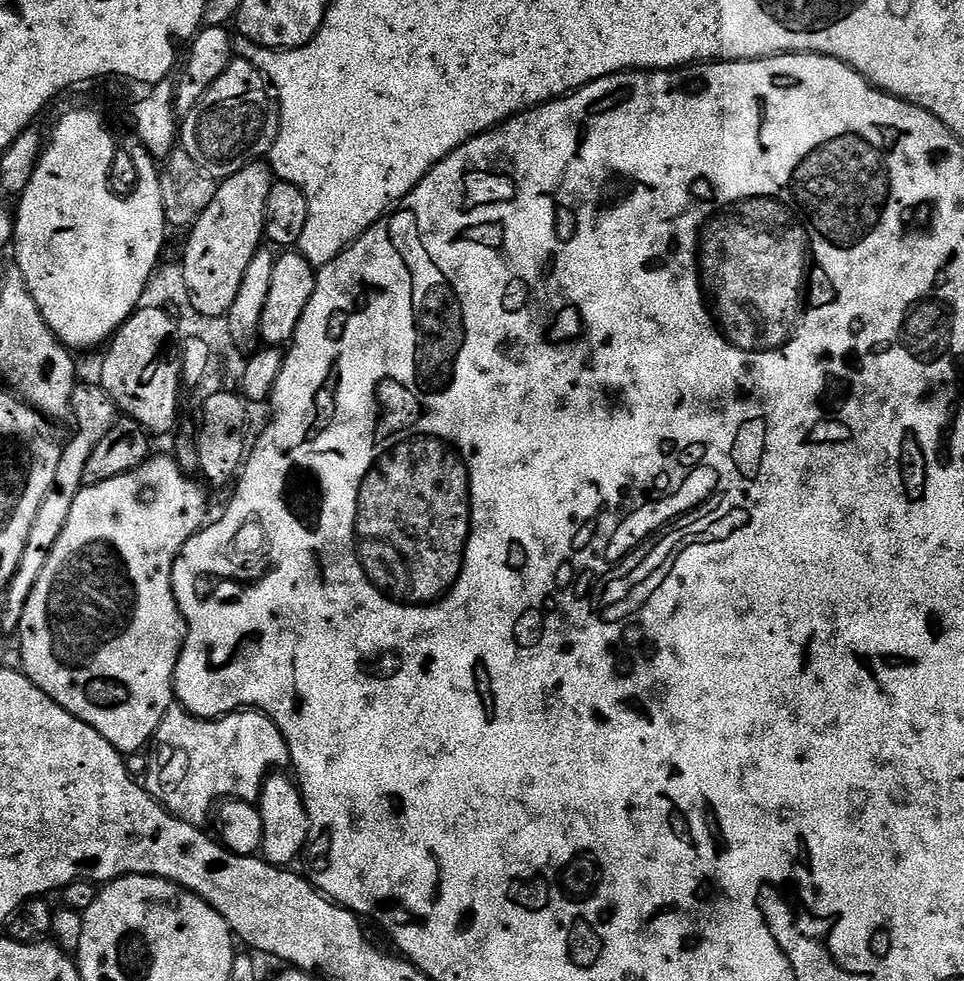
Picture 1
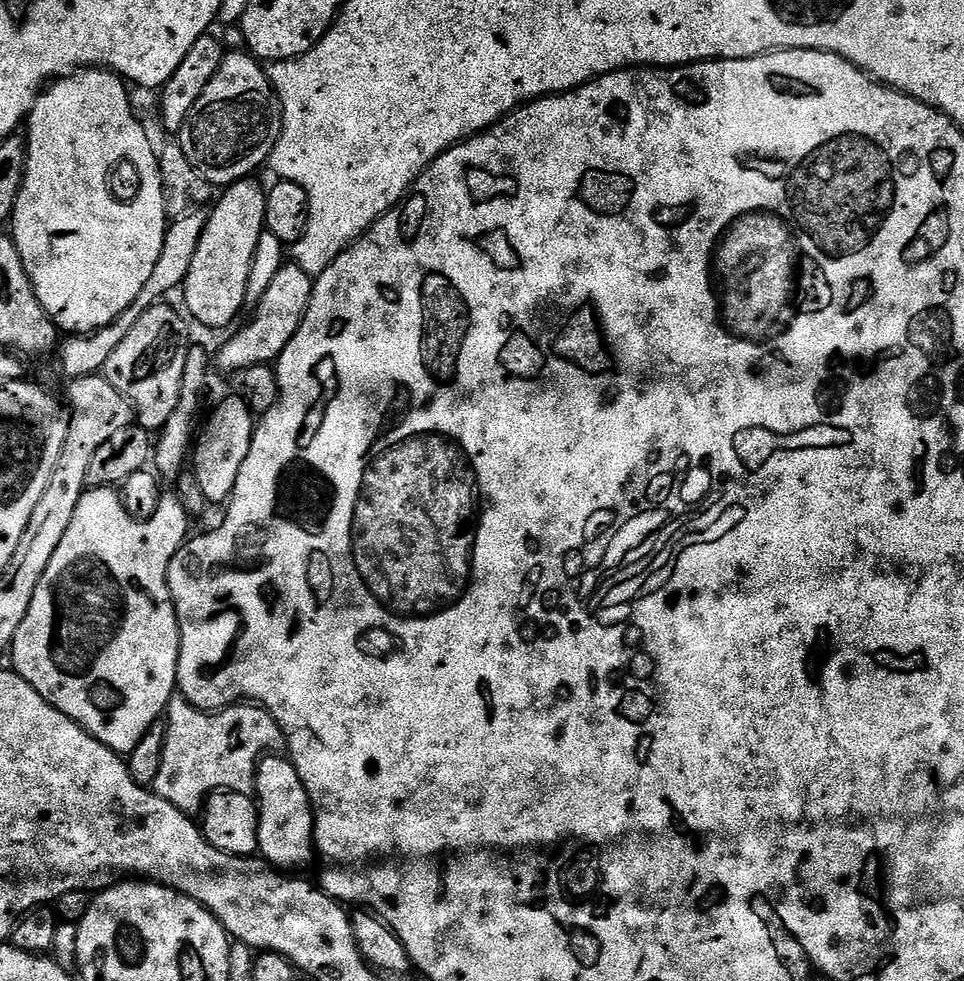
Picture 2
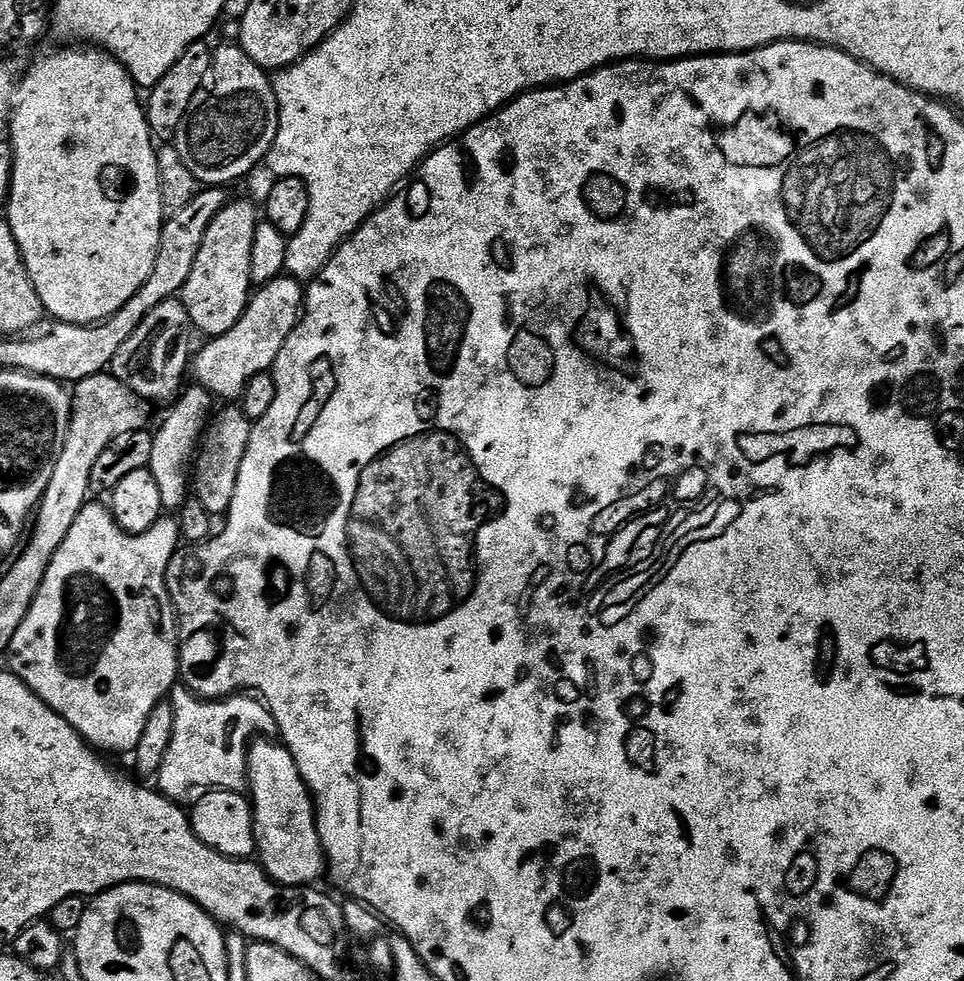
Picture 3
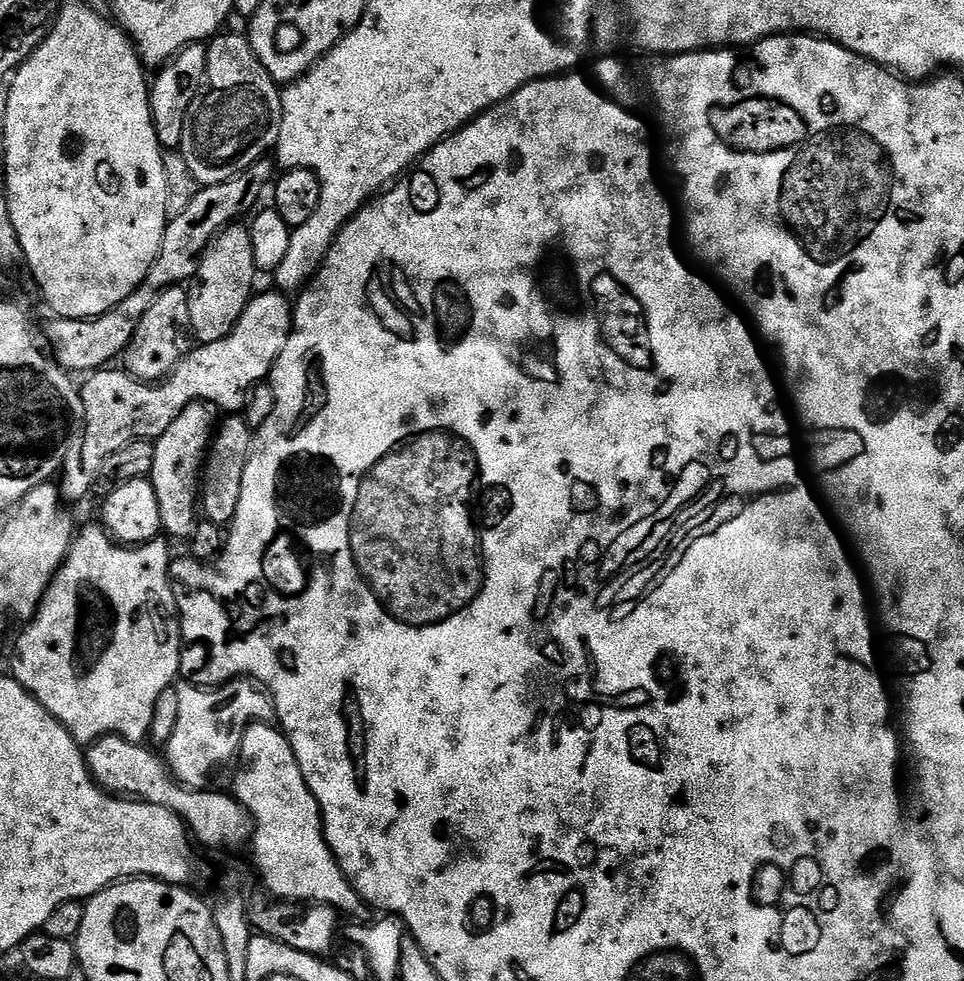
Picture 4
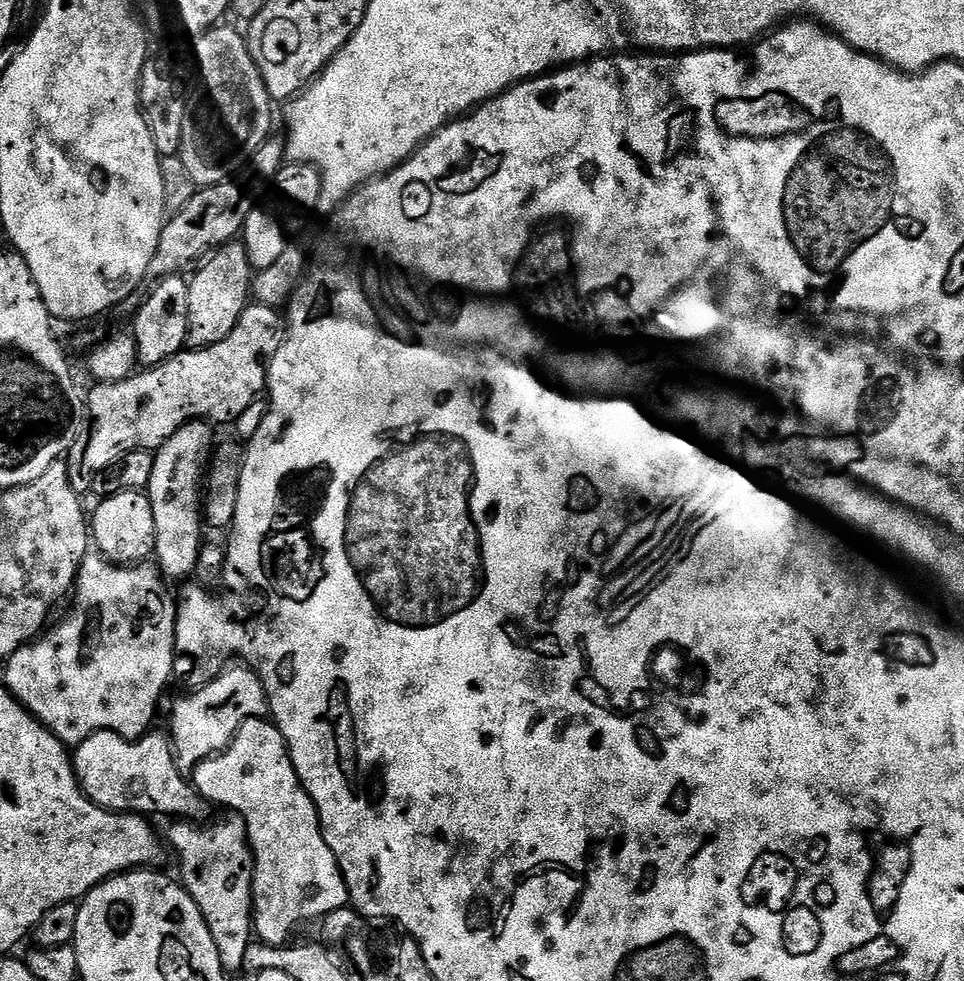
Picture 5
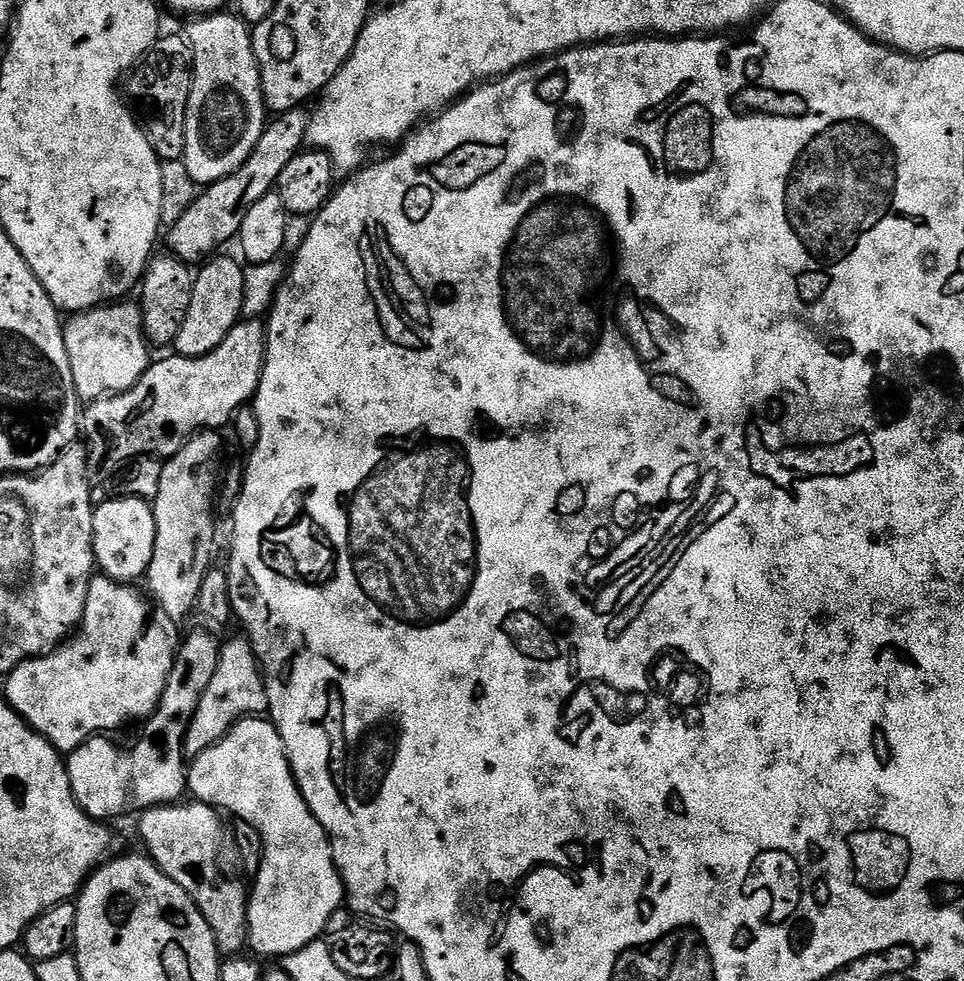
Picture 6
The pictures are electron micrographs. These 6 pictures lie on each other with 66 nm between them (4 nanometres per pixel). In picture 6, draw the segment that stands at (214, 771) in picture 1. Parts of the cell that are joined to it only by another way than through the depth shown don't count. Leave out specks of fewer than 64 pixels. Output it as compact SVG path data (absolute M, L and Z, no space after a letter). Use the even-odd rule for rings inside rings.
M244 638L232 640L228 645L225 643L220 649L220 661L214 678L202 694L188 724L183 745L185 757L193 758L208 747L213 747L244 717L255 717L267 711L268 695L264 689L264 677L251 644Z

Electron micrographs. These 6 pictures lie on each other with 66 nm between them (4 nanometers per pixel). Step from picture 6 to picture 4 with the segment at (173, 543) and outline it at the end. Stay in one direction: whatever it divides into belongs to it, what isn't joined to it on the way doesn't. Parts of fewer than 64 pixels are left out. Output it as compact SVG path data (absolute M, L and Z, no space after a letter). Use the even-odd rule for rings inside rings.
M191 404L166 426L163 434L154 441L154 466L150 473L154 493L161 511L161 526L169 537L191 537L198 522L198 489L201 487L202 469L206 453L214 436L213 409L207 404Z

